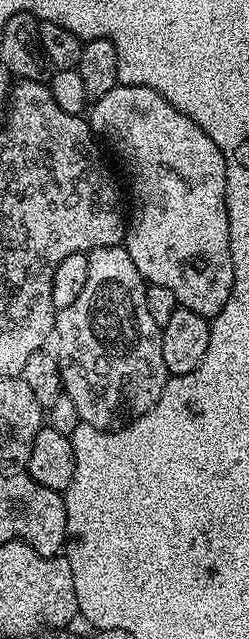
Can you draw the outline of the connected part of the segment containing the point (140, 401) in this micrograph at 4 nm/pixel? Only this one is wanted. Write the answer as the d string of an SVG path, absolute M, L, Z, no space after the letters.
M115 244L89 252L88 261L90 274L86 274L82 294L78 294L78 299L70 306L56 313L54 355L60 364L63 395L74 402L80 423L94 426L100 432L115 432L155 406L170 374L166 370L166 362L162 362L162 328L154 322L154 318L150 318L150 310L146 306L146 281L138 266L134 266L134 258L130 258L120 244Z

